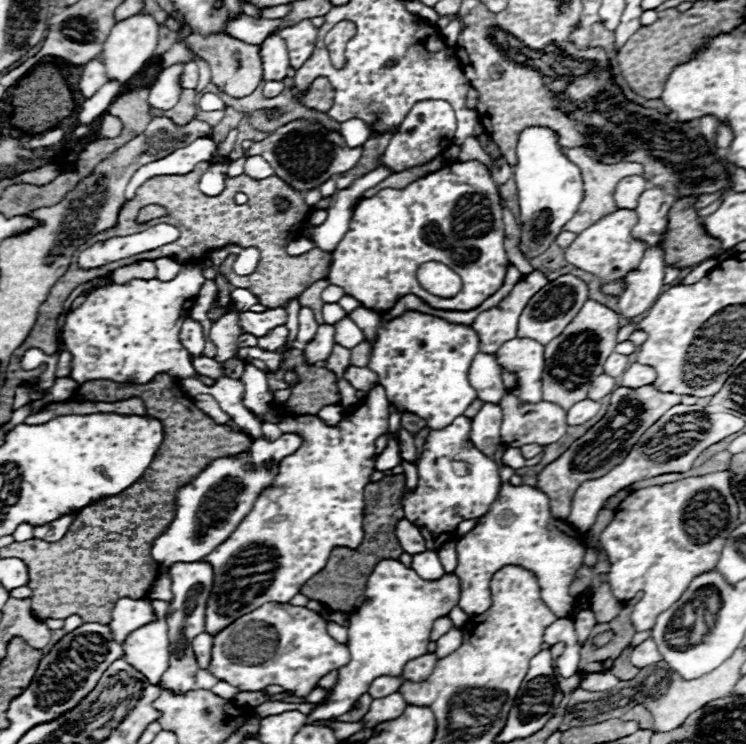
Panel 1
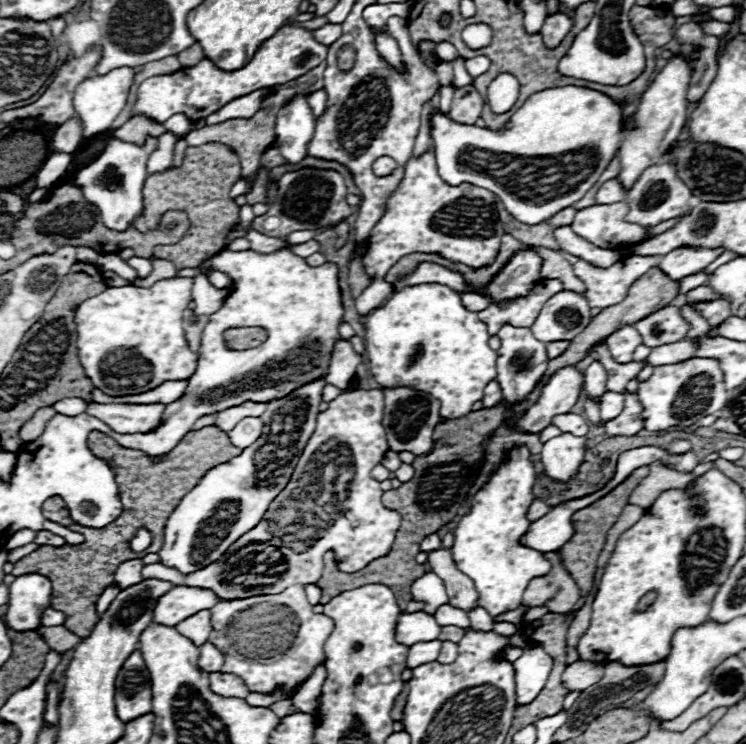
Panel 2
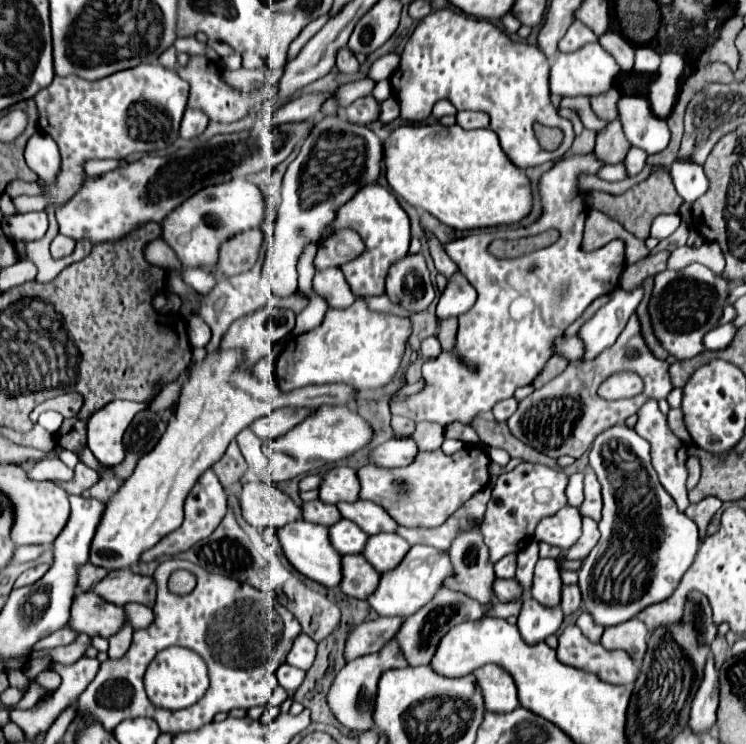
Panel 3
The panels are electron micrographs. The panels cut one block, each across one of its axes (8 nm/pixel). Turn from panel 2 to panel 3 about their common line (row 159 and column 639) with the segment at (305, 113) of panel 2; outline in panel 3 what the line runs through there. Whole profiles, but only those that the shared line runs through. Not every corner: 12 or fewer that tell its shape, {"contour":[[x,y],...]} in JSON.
{"contour":[[642,286],[616,288],[578,332],[586,354],[610,348],[636,312]]}

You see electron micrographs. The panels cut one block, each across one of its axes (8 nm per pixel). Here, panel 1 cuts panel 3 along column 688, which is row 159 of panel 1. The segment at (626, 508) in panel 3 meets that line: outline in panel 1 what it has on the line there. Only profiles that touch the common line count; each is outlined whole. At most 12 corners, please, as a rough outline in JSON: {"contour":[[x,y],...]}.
{"contour":[[528,128],[514,168],[522,246],[562,232],[580,170],[548,128]]}

